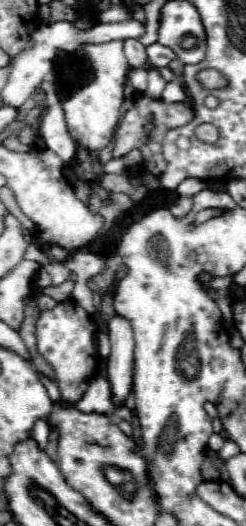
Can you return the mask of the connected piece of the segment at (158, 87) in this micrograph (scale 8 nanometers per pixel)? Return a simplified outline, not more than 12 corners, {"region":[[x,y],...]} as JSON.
{"region":[[156,70],[148,72],[148,98],[160,98],[164,80]]}

